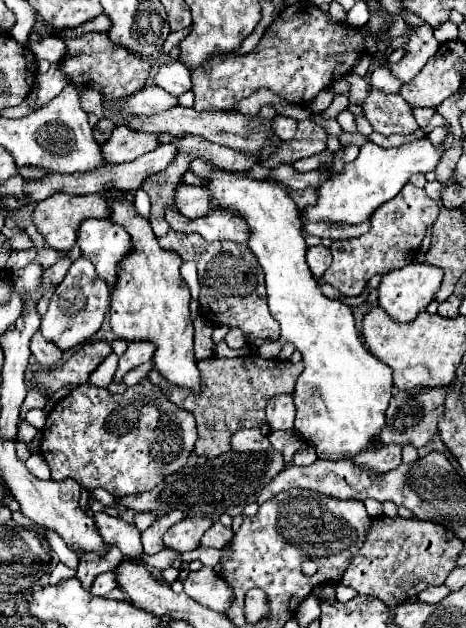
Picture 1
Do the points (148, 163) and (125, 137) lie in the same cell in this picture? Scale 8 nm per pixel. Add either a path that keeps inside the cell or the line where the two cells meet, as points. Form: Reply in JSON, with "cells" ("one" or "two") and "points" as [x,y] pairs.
{"cells":"two","points":[[104,165],[132,162],[139,158],[139,156],[155,150],[160,144]]}

